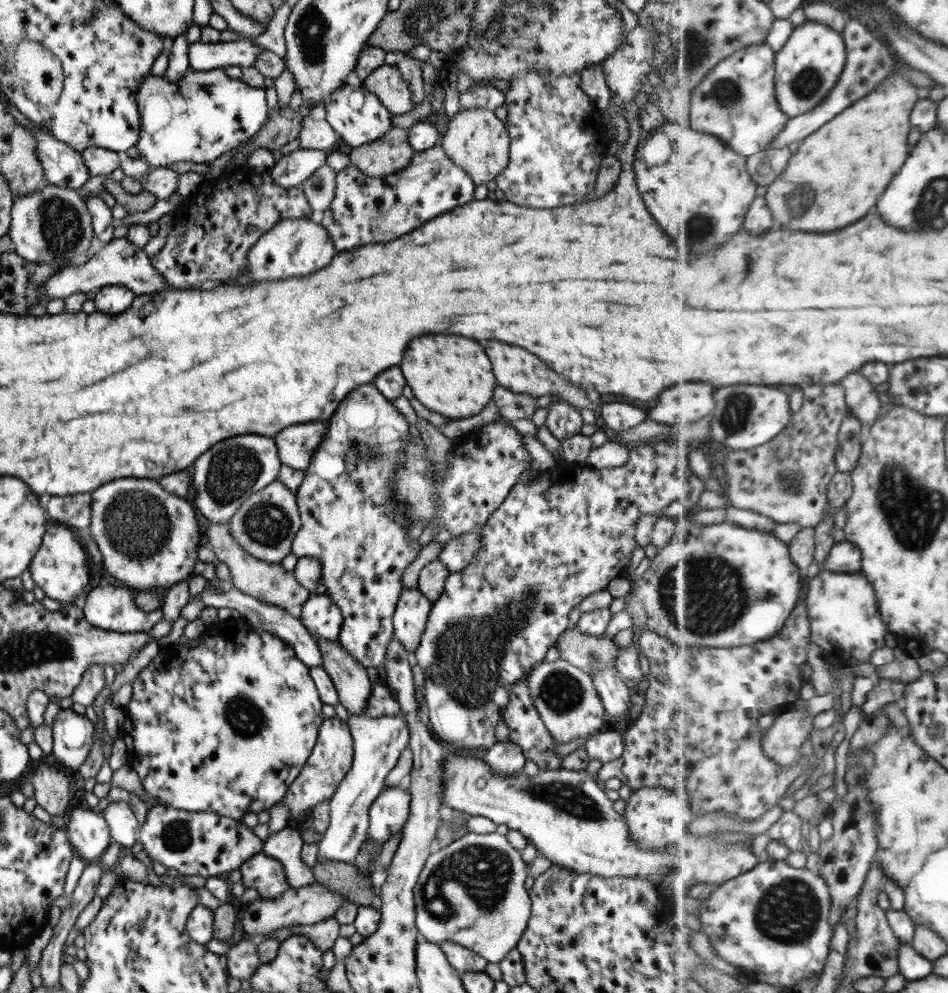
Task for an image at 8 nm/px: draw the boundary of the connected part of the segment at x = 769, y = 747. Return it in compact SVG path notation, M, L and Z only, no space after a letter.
M804 700L784 715L774 719L773 724L765 730L762 747L764 753L785 768L793 766L801 754L801 746L807 742L809 732L815 728L815 716L806 712Z

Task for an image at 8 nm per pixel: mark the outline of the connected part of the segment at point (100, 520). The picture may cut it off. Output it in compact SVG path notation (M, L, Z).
M116 478L101 484L90 495L90 523L83 532L93 540L101 554L102 568L121 586L136 591L165 593L173 585L193 575L197 549L203 538L197 529L193 505L184 498L169 494L161 488L158 479Z

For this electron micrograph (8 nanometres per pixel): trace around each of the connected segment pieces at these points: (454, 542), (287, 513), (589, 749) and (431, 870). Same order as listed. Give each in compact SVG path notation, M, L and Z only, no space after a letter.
M473 529L461 536L451 536L444 543L444 547L439 553L439 560L446 566L448 572L459 572L469 564L480 549L480 529Z
M273 480L257 492L252 492L238 506L227 525L232 539L253 558L279 563L284 556L291 553L293 535L300 527L294 493L282 482Z
M609 728L591 734L584 742L585 754L590 761L598 760L601 764L616 761L622 754L622 737Z
M468 832L447 846L432 849L412 892L416 933L426 942L459 944L486 962L498 963L526 928L531 904L523 887L527 873L520 852L497 832Z

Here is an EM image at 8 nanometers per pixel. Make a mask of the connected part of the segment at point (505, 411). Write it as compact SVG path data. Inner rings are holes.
M496 386L492 391L492 400L498 413L506 422L528 419L537 408L535 399L525 393L514 393L501 386Z

